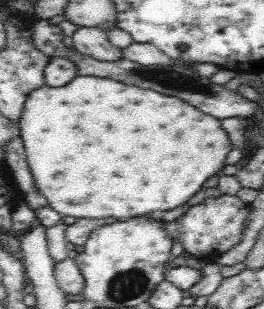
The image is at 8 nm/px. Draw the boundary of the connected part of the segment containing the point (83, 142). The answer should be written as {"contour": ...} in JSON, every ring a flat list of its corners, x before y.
{"contour":[[73,78,69,84,59,86,59,88,41,86,39,90,29,94,29,98,24,104,21,120,19,120,19,129,20,137,23,139,26,161,37,190,47,198,49,206,59,214,76,218,112,217,117,220,128,220,132,217,152,216,157,212,172,211,173,208,188,202,191,196,195,196,211,176,219,174,221,168,225,168,225,160,227,160,229,152,235,148,235,143,229,138,229,134,221,128,219,118,209,116,175,96,163,96,153,90,143,90,143,88,127,86,127,84,121,84,115,80,105,80,105,78]]}

